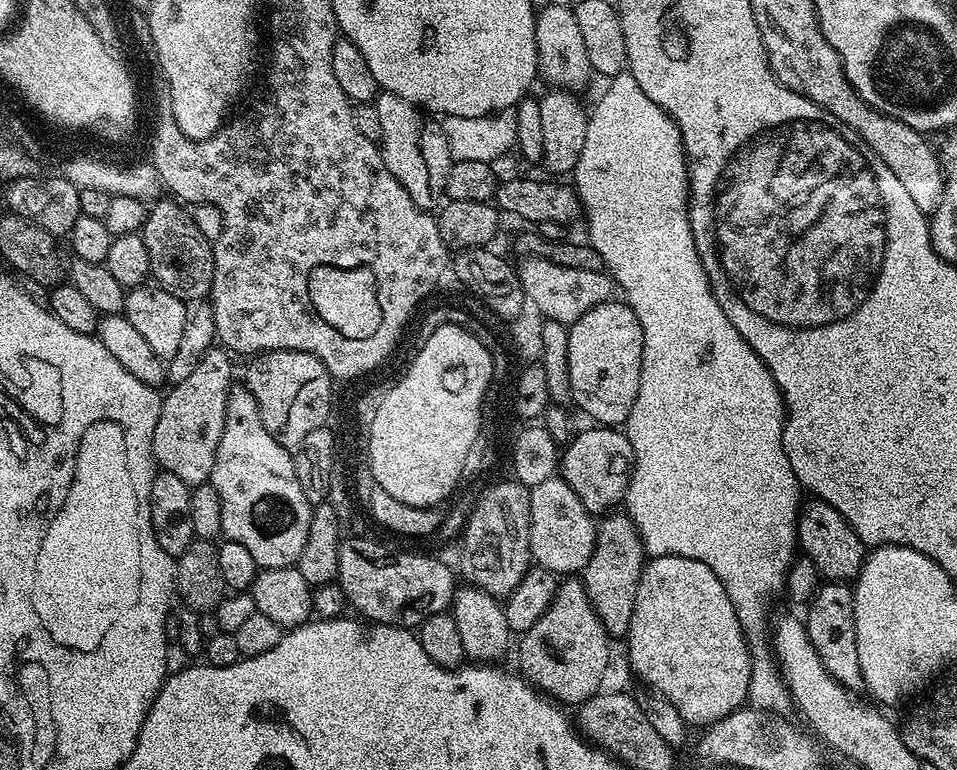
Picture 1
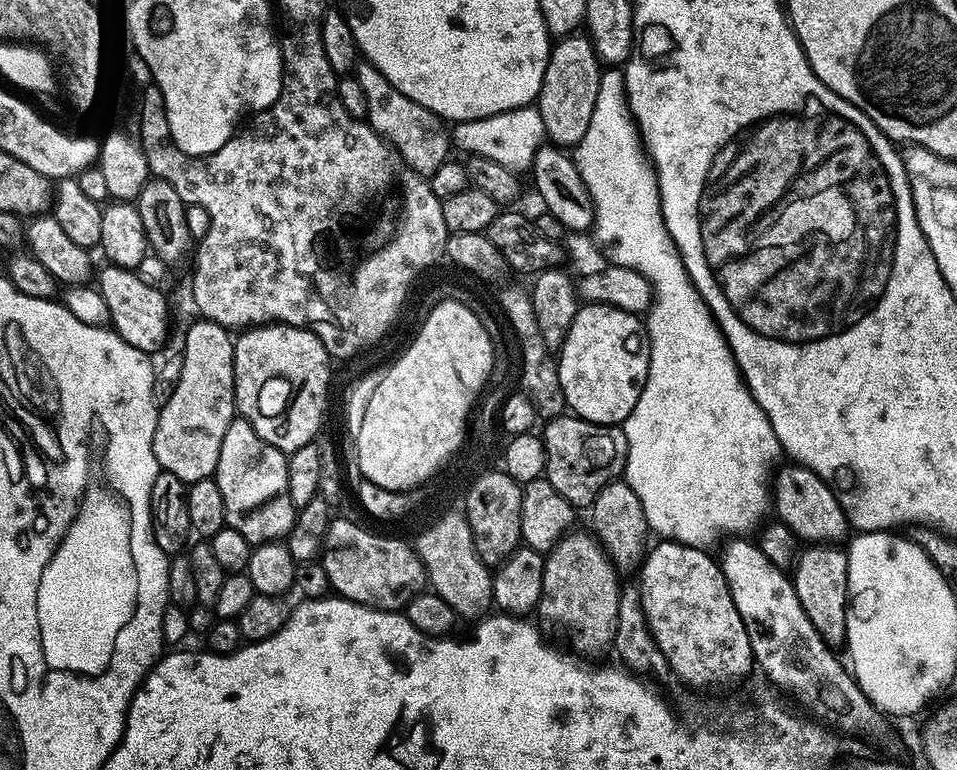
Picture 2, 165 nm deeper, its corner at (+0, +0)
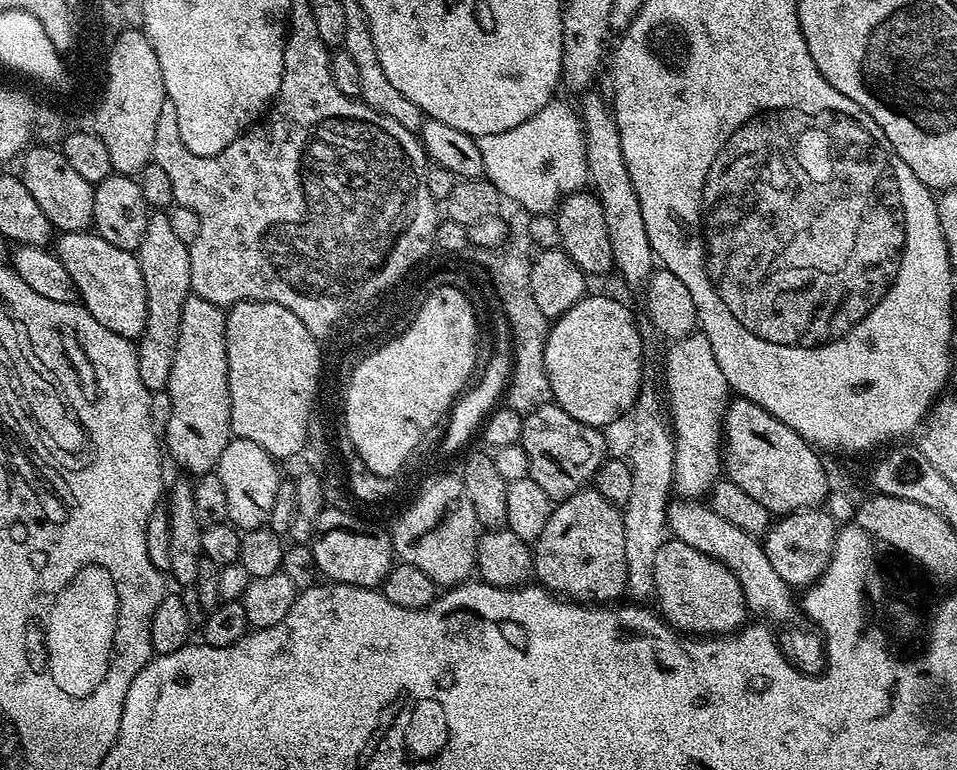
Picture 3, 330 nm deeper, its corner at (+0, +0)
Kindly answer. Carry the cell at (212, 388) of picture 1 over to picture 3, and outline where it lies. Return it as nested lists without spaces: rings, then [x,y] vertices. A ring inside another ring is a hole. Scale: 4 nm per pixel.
[[[192,294],[186,303],[182,306],[182,318],[180,319],[180,329],[178,330],[178,350],[174,354],[174,366],[170,370],[170,378],[168,379],[168,392],[170,398],[173,400],[173,414],[170,416],[169,424],[166,427],[166,434],[168,434],[168,444],[166,440],[166,452],[173,456],[186,471],[191,474],[203,474],[205,472],[213,471],[219,465],[222,458],[222,450],[226,450],[228,441],[233,439],[232,423],[230,422],[230,386],[228,385],[228,355],[226,354],[226,322],[228,317],[225,309],[221,305],[214,302],[206,302],[206,298]]]

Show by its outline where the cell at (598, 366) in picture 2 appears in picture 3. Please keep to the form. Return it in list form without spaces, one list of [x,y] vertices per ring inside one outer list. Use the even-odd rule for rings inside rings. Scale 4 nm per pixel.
[[[585,295],[549,327],[546,370],[552,399],[566,414],[583,424],[604,426],[608,416],[616,420],[637,403],[644,340],[631,310],[622,301],[592,295]]]

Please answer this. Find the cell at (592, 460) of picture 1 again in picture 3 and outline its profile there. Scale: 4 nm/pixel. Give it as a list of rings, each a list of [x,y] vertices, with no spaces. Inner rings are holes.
[[[555,402],[527,413],[523,419],[524,425],[519,443],[526,450],[526,458],[530,462],[528,475],[531,480],[538,482],[538,486],[542,486],[542,490],[546,490],[546,494],[553,502],[570,498],[581,488],[591,485],[595,481],[596,473],[599,472],[609,455],[608,444],[604,441],[603,434],[600,433],[603,431],[597,425],[578,422],[578,418],[566,414],[566,410],[562,410],[559,404]]]

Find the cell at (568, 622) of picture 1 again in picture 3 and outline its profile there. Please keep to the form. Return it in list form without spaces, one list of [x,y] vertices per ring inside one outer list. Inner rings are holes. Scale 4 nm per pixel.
[[[585,486],[570,498],[559,501],[546,522],[546,530],[534,542],[534,576],[543,587],[560,598],[589,606],[608,606],[624,596],[627,586],[626,530],[624,513],[611,504],[600,489]]]

